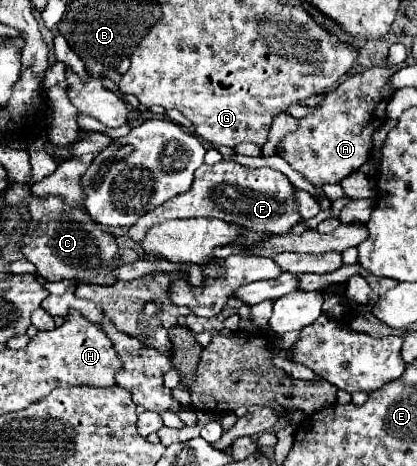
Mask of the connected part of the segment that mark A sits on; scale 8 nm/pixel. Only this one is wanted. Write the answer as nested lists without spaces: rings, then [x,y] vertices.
[[[375,66],[347,78],[323,98],[315,114],[299,118],[299,128],[277,144],[277,154],[317,190],[321,190],[323,184],[339,184],[371,156],[371,134],[385,122],[385,106],[393,96],[387,80],[395,70],[397,68]]]

